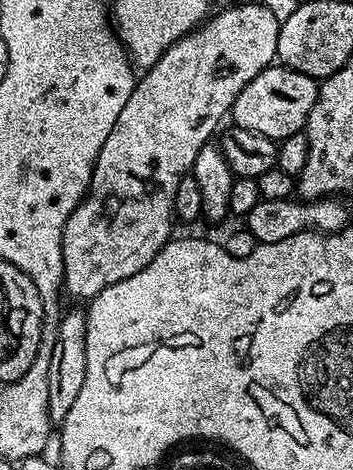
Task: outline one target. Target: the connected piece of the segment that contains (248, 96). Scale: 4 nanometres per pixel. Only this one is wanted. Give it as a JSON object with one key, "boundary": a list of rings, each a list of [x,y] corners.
{"boundary":[[[272,63],[244,87],[241,95],[237,95],[231,105],[230,120],[235,120],[232,121],[234,128],[257,131],[257,135],[281,142],[289,135],[304,132],[309,113],[319,98],[319,87],[320,82],[316,78]]]}

